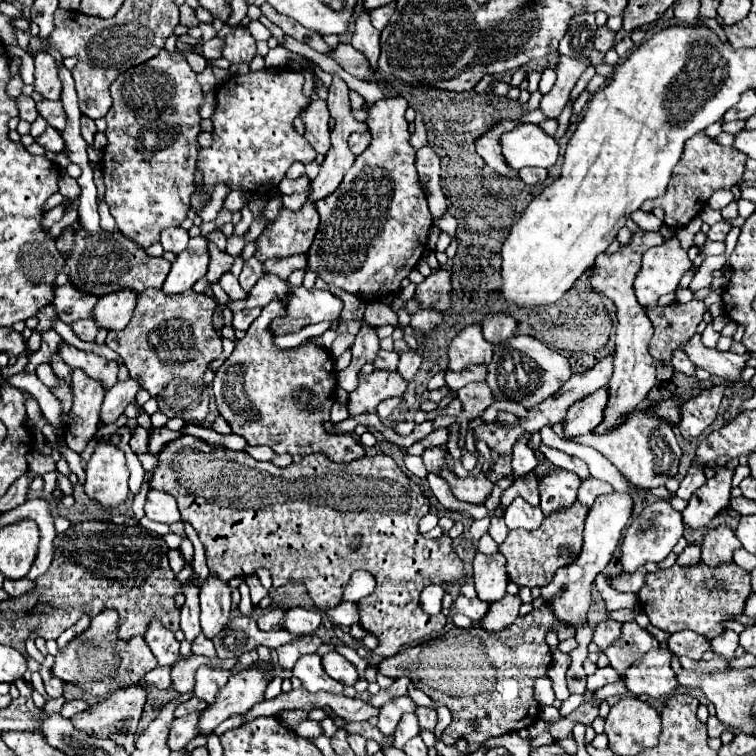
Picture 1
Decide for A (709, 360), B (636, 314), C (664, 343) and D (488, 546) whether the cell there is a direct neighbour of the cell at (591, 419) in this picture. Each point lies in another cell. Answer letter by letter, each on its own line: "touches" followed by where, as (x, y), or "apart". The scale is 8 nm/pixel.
A: apart
B: touches (604, 408)
C: apart
D: apart

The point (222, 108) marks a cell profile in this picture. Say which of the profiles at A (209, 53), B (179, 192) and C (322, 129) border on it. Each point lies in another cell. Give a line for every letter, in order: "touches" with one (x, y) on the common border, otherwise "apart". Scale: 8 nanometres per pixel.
A: apart
B: touches (197, 157)
C: touches (310, 144)

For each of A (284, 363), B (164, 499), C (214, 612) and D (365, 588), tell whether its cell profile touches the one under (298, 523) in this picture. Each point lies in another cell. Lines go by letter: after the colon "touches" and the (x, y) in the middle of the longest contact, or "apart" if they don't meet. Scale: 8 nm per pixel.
A: touches (333, 460)
B: touches (173, 497)
C: touches (218, 577)
D: touches (350, 577)

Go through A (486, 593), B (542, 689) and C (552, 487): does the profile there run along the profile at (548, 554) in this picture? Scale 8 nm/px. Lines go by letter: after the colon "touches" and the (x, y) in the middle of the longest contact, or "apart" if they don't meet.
A: touches (505, 564)
B: apart
C: touches (561, 509)

